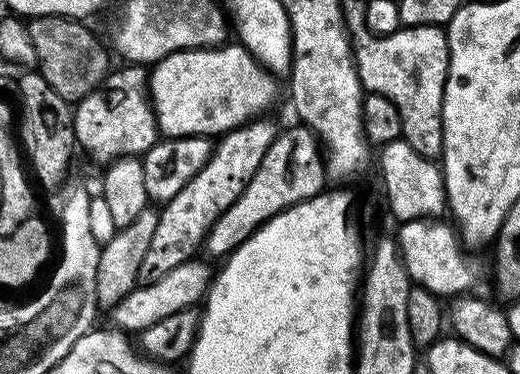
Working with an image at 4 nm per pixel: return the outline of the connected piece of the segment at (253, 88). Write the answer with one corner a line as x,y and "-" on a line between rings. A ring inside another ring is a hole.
223,44
213,49
182,49
157,62
148,73
148,96
154,116
158,118
158,132
163,138
209,137
230,133
251,119
261,118
278,101
279,78
260,65
245,45

